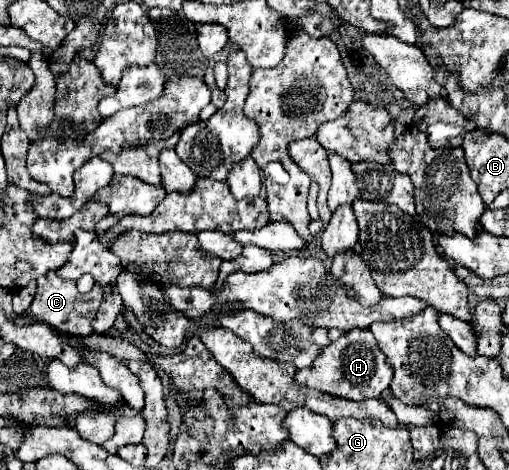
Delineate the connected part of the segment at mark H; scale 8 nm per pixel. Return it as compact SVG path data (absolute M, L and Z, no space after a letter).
M353 328L353 332L343 332L339 340L325 346L319 354L319 360L315 360L311 368L297 370L295 380L301 386L309 386L337 398L365 400L365 398L379 398L389 388L393 372L391 366L387 364L387 358L383 358L377 340L371 336L371 330Z

